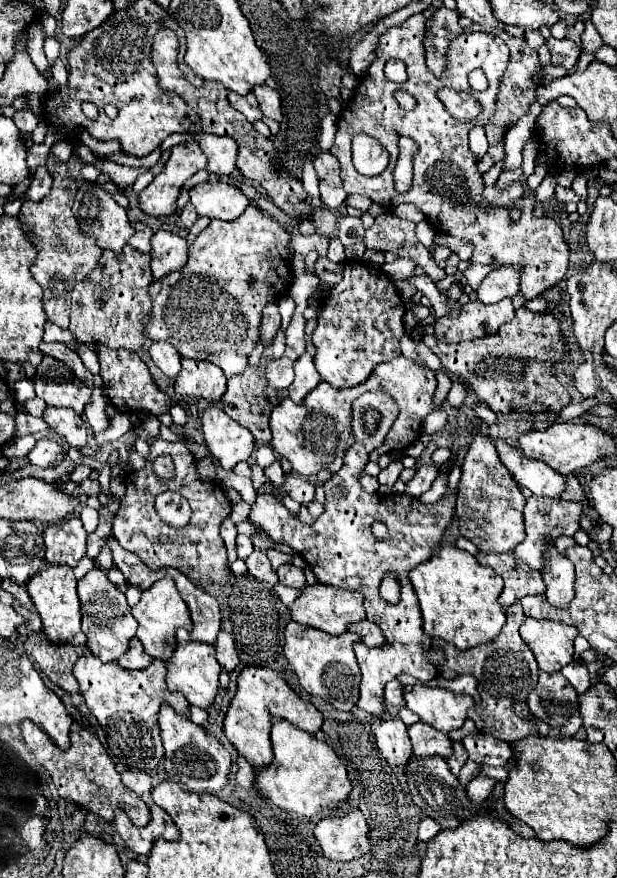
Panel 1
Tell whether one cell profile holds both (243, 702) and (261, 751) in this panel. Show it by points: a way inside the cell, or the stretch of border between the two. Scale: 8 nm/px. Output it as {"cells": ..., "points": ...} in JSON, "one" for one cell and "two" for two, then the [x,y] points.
{"cells":"one","points":[[263,722]]}

